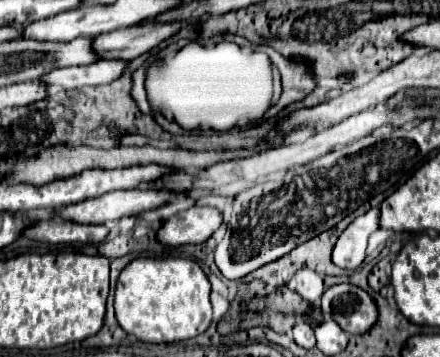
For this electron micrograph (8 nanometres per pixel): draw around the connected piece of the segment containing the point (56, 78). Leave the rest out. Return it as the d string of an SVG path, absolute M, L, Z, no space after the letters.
M105 60L105 62L93 62L89 66L73 66L73 68L55 68L41 76L41 84L45 88L61 86L65 90L71 88L83 88L83 86L97 86L97 84L109 84L113 82L125 68L127 62L117 60Z

